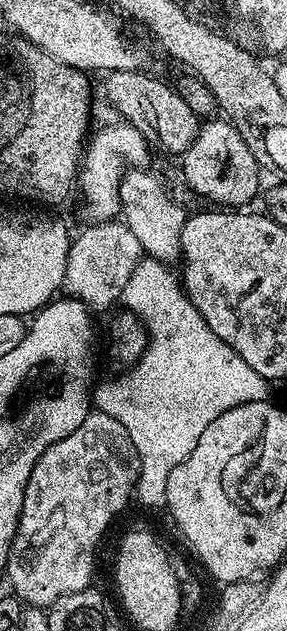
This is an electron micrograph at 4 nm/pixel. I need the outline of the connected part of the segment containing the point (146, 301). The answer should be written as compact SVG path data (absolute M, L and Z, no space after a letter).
M146 256L136 264L132 276L128 276L128 284L124 287L120 302L145 326L148 339L146 348L131 369L135 369L131 374L110 378L99 386L97 383L92 390L93 405L101 413L120 420L120 424L128 432L130 443L134 445L138 464L137 501L142 501L146 506L160 508L166 506L168 476L172 476L178 465L188 460L192 448L196 448L200 435L204 433L204 428L208 428L208 424L212 424L212 420L216 420L216 416L220 416L228 408L236 408L249 402L265 402L268 398L267 379L262 378L256 368L248 368L242 357L224 339L216 336L212 328L208 328L204 316L200 316L200 312L187 296L179 275L170 270L172 269L167 263Z

